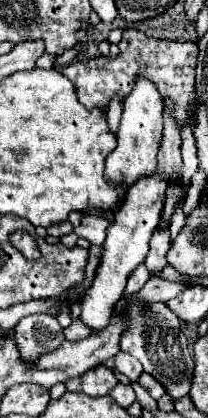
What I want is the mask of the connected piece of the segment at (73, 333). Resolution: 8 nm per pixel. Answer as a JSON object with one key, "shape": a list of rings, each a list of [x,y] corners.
{"shape":[[[74,318],[72,320],[72,324],[64,330],[64,336],[68,338],[68,340],[84,340],[84,338],[88,338],[92,332],[90,332],[90,326],[86,326],[80,318]]]}

